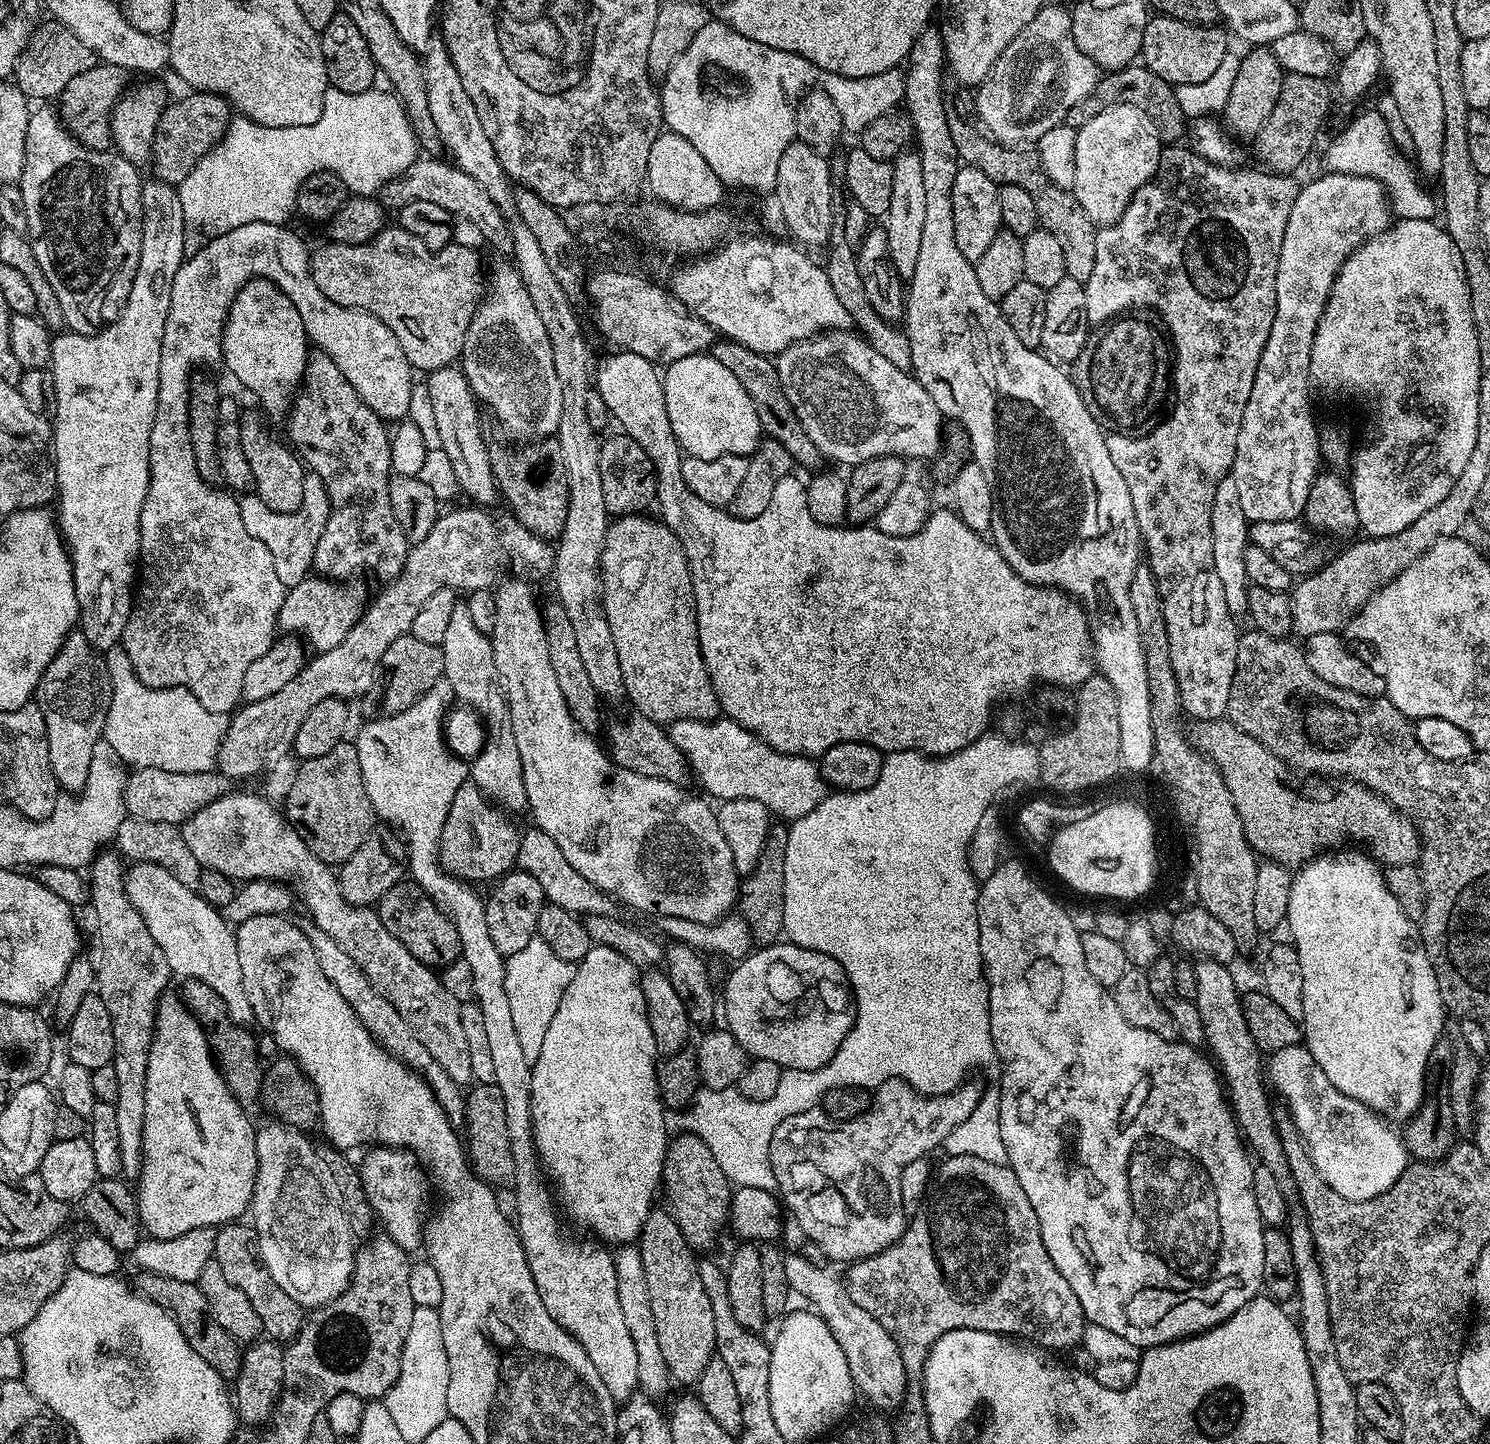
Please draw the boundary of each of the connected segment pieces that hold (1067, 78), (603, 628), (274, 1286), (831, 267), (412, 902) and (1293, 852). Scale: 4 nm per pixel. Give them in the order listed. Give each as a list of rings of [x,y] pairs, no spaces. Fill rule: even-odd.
[[[1048,2],[1038,10],[1038,14],[1034,14],[1032,21],[1022,26],[1018,38],[1006,46],[998,62],[994,62],[988,77],[975,89],[976,116],[984,123],[983,131],[997,144],[1032,146],[1042,138],[1042,134],[1046,134],[1046,130],[1054,130],[1054,126],[1064,123],[1066,110],[1082,102],[1082,98],[1094,90],[1101,75],[1101,69],[1090,58],[1086,58],[1086,54],[1078,50],[1078,42],[1074,42],[1071,11]]]
[[[516,222],[510,228],[511,249],[510,256],[516,265],[518,274],[522,278],[522,286],[526,286],[526,294],[530,294],[530,302],[534,302],[534,310],[538,310],[538,318],[542,318],[542,326],[546,326],[546,334],[550,334],[550,351],[554,353],[554,370],[558,373],[558,382],[562,385],[562,422],[558,422],[558,430],[556,431],[554,439],[558,442],[558,446],[562,446],[562,466],[566,466],[566,478],[568,479],[568,513],[566,514],[566,526],[562,530],[562,534],[558,537],[558,543],[554,548],[554,559],[552,562],[552,571],[550,573],[550,580],[556,583],[555,599],[566,610],[566,614],[570,618],[571,624],[574,626],[574,635],[576,644],[578,646],[578,655],[582,657],[584,667],[590,677],[590,683],[594,685],[594,690],[600,695],[601,701],[608,702],[608,700],[624,700],[626,693],[624,691],[624,679],[622,678],[622,665],[618,662],[618,650],[614,646],[614,634],[610,630],[610,622],[606,620],[604,613],[604,601],[602,599],[602,589],[600,586],[600,555],[604,549],[604,539],[608,533],[608,525],[610,523],[610,513],[606,510],[606,501],[602,499],[602,470],[600,469],[600,445],[602,443],[601,437],[597,432],[586,422],[586,394],[590,391],[590,364],[588,368],[588,340],[584,337],[584,328],[580,325],[580,320],[576,317],[577,305],[566,294],[566,290],[562,290],[558,278],[554,278],[553,272],[550,271],[550,262],[546,262],[546,257],[542,254],[542,246],[538,246],[538,238],[534,238],[534,234],[530,229],[521,222]]]
[[[233,1222],[223,1225],[217,1231],[212,1254],[218,1266],[222,1266],[222,1274],[226,1274],[227,1280],[234,1282],[234,1286],[238,1286],[242,1294],[250,1298],[250,1306],[254,1306],[258,1318],[262,1318],[263,1335],[277,1342],[291,1342],[304,1325],[305,1309],[294,1302],[294,1298],[290,1298],[290,1294],[286,1294],[286,1290],[282,1290],[282,1286],[274,1282],[274,1278],[270,1278],[266,1266],[260,1261],[256,1247],[256,1229],[251,1223]]]
[[[835,213],[832,217],[830,238],[828,239],[824,254],[824,269],[838,302],[842,303],[846,312],[850,314],[855,329],[870,343],[878,354],[887,358],[896,368],[909,371],[912,367],[912,355],[910,354],[910,342],[907,333],[898,326],[888,324],[879,318],[870,300],[866,296],[865,286],[862,285],[861,274],[858,272],[856,251],[850,246],[844,233],[844,215]]]
[[[405,878],[390,886],[390,890],[386,890],[386,894],[382,894],[378,901],[378,911],[386,930],[390,930],[394,938],[398,938],[398,942],[402,942],[402,946],[406,946],[406,950],[414,954],[414,958],[418,958],[429,968],[439,970],[450,962],[461,959],[462,942],[458,938],[454,922],[415,880]]]
[[[1227,718],[1197,720],[1191,726],[1190,739],[1194,747],[1218,766],[1234,798],[1238,818],[1242,818],[1248,844],[1261,857],[1299,870],[1328,850],[1323,848],[1330,847],[1335,840],[1353,836],[1369,848],[1367,851],[1381,865],[1406,866],[1419,861],[1418,830],[1374,789],[1347,778],[1304,778],[1300,781],[1301,777],[1278,758],[1278,754]]]

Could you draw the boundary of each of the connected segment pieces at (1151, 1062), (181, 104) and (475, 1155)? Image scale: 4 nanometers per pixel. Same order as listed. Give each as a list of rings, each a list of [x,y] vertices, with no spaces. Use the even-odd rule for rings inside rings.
[[[1005,859],[997,866],[996,872],[980,884],[978,938],[982,946],[984,977],[988,980],[990,1038],[996,1047],[996,1060],[1004,1063],[998,1091],[1007,1165],[1018,1182],[1022,1182],[1022,1190],[1026,1190],[1034,1214],[1038,1214],[1042,1242],[1054,1266],[1058,1266],[1058,1274],[1070,1282],[1070,1290],[1074,1290],[1078,1302],[1082,1302],[1085,1321],[1106,1326],[1106,1330],[1114,1330],[1114,1334],[1122,1334],[1122,1338],[1146,1349],[1207,1332],[1261,1295],[1264,1282],[1262,1238],[1266,1225],[1254,1202],[1254,1160],[1242,1139],[1217,1069],[1193,1045],[1179,1039],[1167,1040],[1158,1034],[1150,1034],[1150,1030],[1130,1026],[1130,1022],[1122,1018],[1122,1010],[1118,1010],[1111,991],[1103,988],[1086,967],[1081,935],[1081,929],[1076,929],[1071,914],[1028,873],[1026,865]]]
[[[216,92],[187,93],[180,101],[169,103],[160,115],[160,121],[154,134],[154,146],[152,147],[152,159],[150,168],[153,168],[155,179],[166,184],[179,186],[198,166],[198,162],[204,157],[218,141],[226,134],[228,124],[234,118],[233,109],[227,100],[223,100]]]
[[[476,1084],[467,1093],[464,1105],[464,1119],[468,1128],[466,1136],[466,1155],[473,1172],[479,1180],[491,1184],[493,1189],[511,1189],[516,1182],[514,1170],[514,1154],[510,1151],[510,1134],[506,1130],[506,1102],[502,1098],[502,1090],[494,1084]]]

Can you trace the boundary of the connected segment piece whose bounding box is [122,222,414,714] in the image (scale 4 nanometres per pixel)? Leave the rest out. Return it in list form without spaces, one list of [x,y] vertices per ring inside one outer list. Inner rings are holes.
[[[250,222],[246,226],[238,226],[221,236],[211,237],[207,242],[201,244],[204,245],[193,256],[191,253],[185,259],[184,265],[178,270],[178,274],[174,274],[174,286],[170,290],[170,314],[166,314],[166,330],[162,330],[162,362],[158,362],[158,402],[154,410],[154,426],[150,430],[150,486],[146,494],[146,502],[142,506],[142,518],[140,519],[139,580],[138,587],[134,592],[132,613],[126,622],[122,647],[124,653],[130,658],[130,666],[134,666],[134,674],[146,686],[151,688],[185,688],[187,692],[194,694],[194,698],[198,698],[198,702],[202,702],[202,706],[206,706],[206,710],[228,714],[241,703],[246,670],[258,658],[261,658],[266,650],[270,650],[273,641],[277,639],[276,623],[278,622],[278,614],[284,605],[286,589],[284,583],[279,580],[277,572],[274,571],[274,558],[270,558],[270,550],[266,550],[266,546],[262,546],[262,542],[258,542],[258,538],[250,538],[246,525],[242,522],[239,499],[223,487],[207,484],[202,478],[202,474],[198,474],[198,466],[194,466],[194,450],[190,450],[190,414],[188,413],[188,392],[192,388],[194,379],[192,371],[202,367],[203,364],[212,364],[215,360],[217,363],[223,357],[224,323],[228,317],[230,306],[234,302],[238,290],[242,290],[242,286],[246,286],[248,282],[257,278],[271,280],[282,290],[282,294],[286,294],[286,298],[290,298],[290,302],[294,302],[298,314],[302,314],[302,326],[306,330],[309,341],[319,351],[334,358],[334,366],[338,366],[338,370],[342,370],[342,374],[346,374],[346,382],[350,382],[350,386],[354,386],[358,398],[362,398],[362,402],[366,402],[366,406],[370,406],[370,410],[374,410],[374,414],[378,414],[381,420],[400,422],[407,417],[410,410],[411,390],[414,385],[414,379],[412,379],[414,369],[406,358],[406,354],[402,354],[402,346],[398,346],[398,338],[394,338],[392,331],[381,320],[374,318],[369,312],[363,312],[361,308],[338,306],[338,302],[330,302],[330,298],[326,298],[326,294],[322,294],[322,290],[318,290],[318,282],[314,282],[314,274],[312,273],[310,248],[307,248],[303,238],[298,233],[291,232],[288,226],[271,224],[270,222]]]

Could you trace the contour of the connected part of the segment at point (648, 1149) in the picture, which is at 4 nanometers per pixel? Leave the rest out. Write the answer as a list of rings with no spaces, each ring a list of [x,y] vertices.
[[[604,945],[593,946],[575,965],[572,977],[570,978],[570,986],[566,986],[566,990],[562,994],[562,1002],[558,1002],[558,1010],[554,1014],[554,1018],[551,1020],[549,1028],[546,1030],[546,1039],[542,1041],[542,1050],[538,1054],[536,1061],[532,1064],[532,1133],[534,1134],[534,1138],[538,1142],[538,1147],[540,1149],[540,1162],[544,1165],[547,1175],[550,1177],[551,1183],[554,1185],[555,1191],[558,1193],[558,1200],[562,1205],[563,1211],[567,1213],[567,1215],[569,1212],[578,1223],[585,1224],[588,1228],[593,1228],[593,1230],[596,1231],[596,1233],[594,1233],[595,1239],[608,1246],[631,1245],[633,1241],[639,1237],[640,1233],[643,1232],[644,1223],[646,1222],[648,1213],[653,1211],[654,1208],[652,1199],[655,1198],[656,1192],[658,1196],[658,1189],[662,1184],[664,1159],[668,1153],[668,1145],[670,1143],[670,1131],[668,1132],[668,1124],[664,1121],[666,1109],[664,1107],[664,1101],[660,1099],[660,1087],[656,1081],[658,1053],[656,1050],[656,1043],[654,1042],[654,1034],[650,1030],[650,1022],[648,1021],[648,1015],[646,1014],[646,1002],[644,1001],[644,995],[640,989],[640,978],[641,973],[638,971],[638,968],[630,963],[627,958],[618,952],[618,950],[607,948]]]

